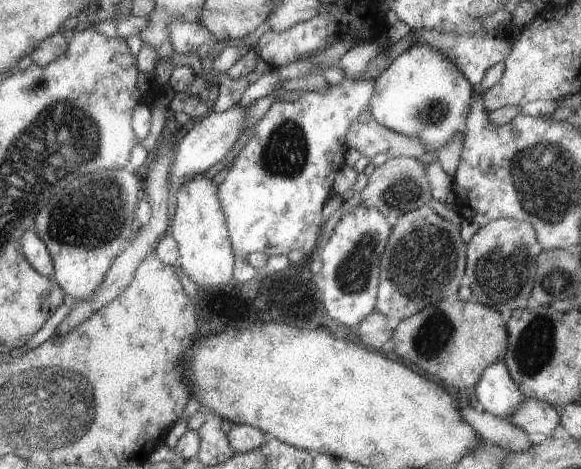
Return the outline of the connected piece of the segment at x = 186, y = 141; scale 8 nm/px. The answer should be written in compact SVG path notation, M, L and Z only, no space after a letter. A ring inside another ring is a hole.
M237 104L232 105L228 110L222 112L211 112L205 117L195 121L191 129L181 137L174 151L174 158L171 164L171 177L169 200L174 203L175 188L189 176L205 172L211 165L223 159L223 156L233 143L239 139L239 135L245 128L245 108L240 108Z

